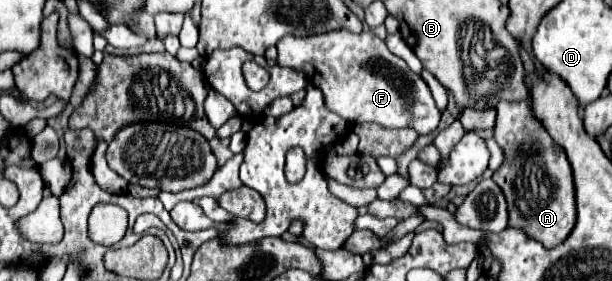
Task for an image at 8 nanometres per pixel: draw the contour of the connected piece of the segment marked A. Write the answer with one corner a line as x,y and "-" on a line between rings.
529,101
497,103
495,141
505,149
505,161
493,173
493,181
507,197
509,225
521,227
545,247
559,245
571,233
577,217
573,175
565,151
555,145
543,125
533,119

